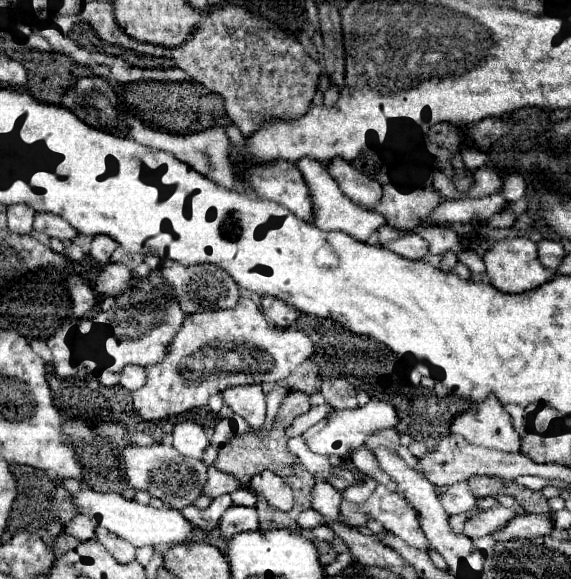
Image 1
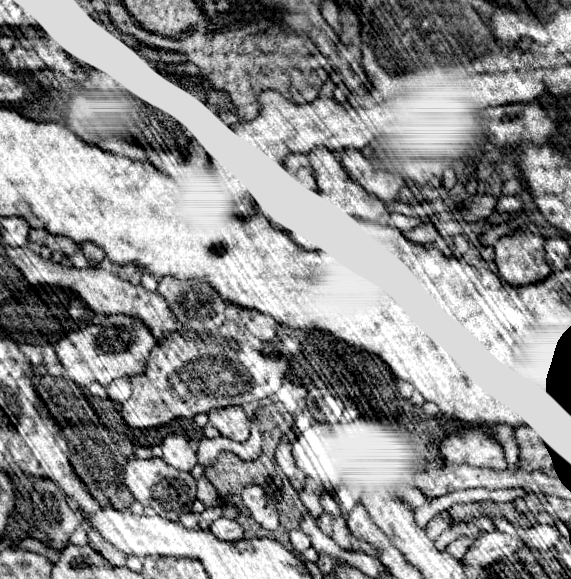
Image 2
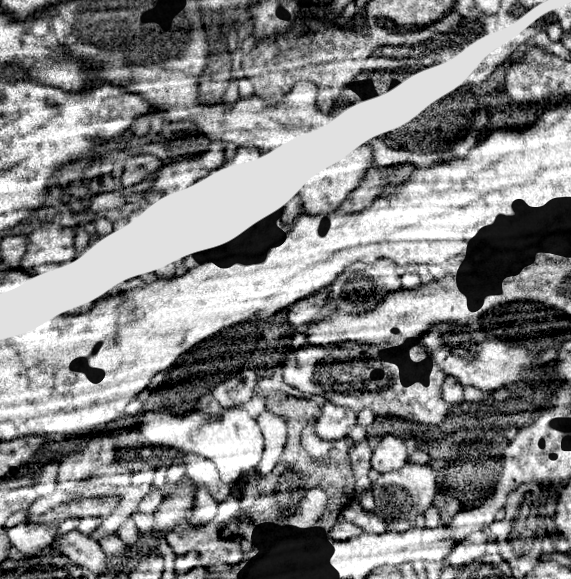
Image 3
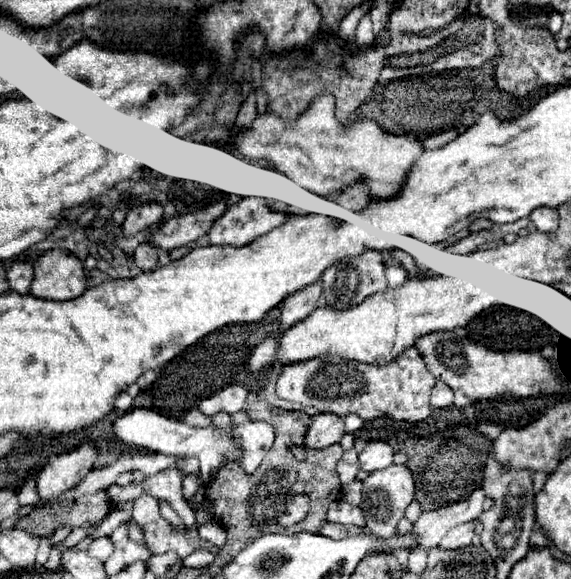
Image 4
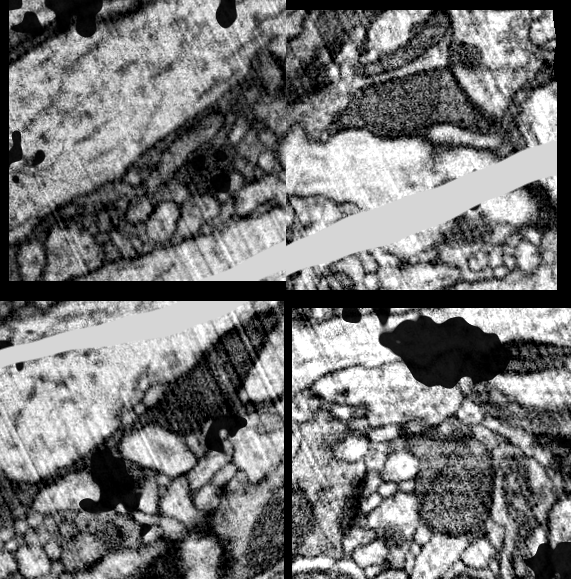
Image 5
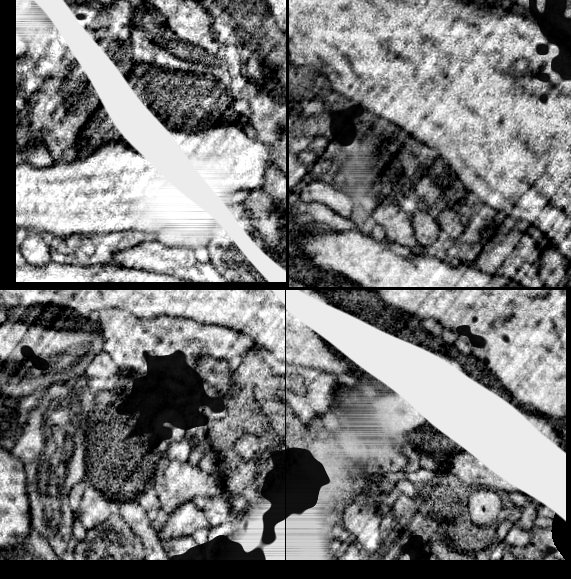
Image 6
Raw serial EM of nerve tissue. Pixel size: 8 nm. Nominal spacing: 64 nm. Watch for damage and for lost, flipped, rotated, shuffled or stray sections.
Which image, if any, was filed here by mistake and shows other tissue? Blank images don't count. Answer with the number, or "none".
none

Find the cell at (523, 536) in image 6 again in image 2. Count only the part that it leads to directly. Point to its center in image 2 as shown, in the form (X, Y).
(539, 538)

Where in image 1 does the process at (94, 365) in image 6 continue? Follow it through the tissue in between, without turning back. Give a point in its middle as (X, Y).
(131, 378)

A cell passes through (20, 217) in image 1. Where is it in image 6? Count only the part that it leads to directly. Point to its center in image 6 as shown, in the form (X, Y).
(35, 251)

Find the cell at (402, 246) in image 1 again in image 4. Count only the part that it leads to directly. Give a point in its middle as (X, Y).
(146, 259)

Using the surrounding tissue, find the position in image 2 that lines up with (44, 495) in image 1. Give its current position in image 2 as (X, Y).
(37, 503)

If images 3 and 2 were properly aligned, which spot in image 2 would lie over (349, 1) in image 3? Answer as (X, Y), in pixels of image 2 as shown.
(216, 14)

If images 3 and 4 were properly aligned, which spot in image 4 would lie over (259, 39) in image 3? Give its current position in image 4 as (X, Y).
(275, 41)

